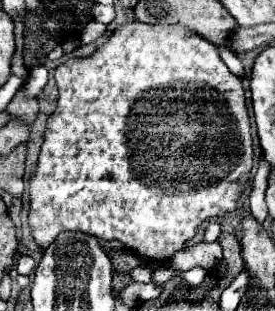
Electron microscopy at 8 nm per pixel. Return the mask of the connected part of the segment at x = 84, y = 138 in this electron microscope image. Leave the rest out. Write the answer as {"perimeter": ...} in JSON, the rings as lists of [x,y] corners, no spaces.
{"perimeter":[[[130,21],[112,31],[112,35],[90,55],[90,57],[78,57],[68,59],[54,71],[56,85],[60,91],[56,111],[46,121],[44,131],[44,143],[38,153],[38,163],[32,169],[32,175],[28,179],[30,185],[30,229],[34,241],[48,249],[54,239],[64,231],[78,231],[86,233],[104,241],[118,239],[128,249],[138,251],[140,257],[152,259],[152,261],[164,261],[170,259],[176,251],[180,251],[186,241],[190,241],[196,235],[196,229],[200,223],[208,217],[218,217],[228,211],[236,209],[236,201],[246,187],[246,181],[250,179],[252,169],[252,135],[250,135],[250,123],[248,113],[244,105],[244,89],[240,79],[228,71],[224,61],[220,59],[216,47],[200,37],[196,31],[182,27],[182,25],[150,25],[140,21]]]}

